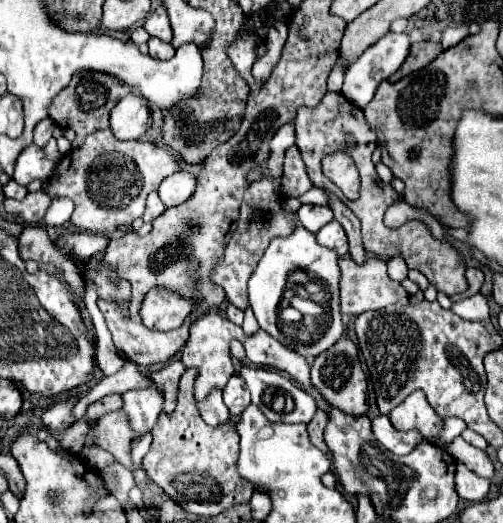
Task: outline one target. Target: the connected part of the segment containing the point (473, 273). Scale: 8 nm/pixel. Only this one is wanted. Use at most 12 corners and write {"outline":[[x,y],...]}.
{"outline":[[478,266],[466,270],[468,290],[456,294],[452,302],[470,298],[480,292],[484,274]]}

